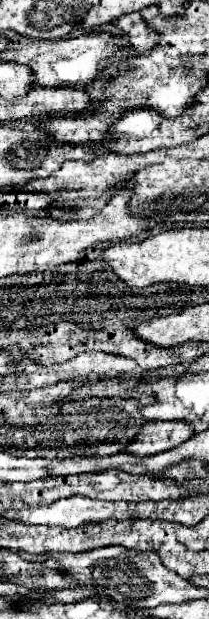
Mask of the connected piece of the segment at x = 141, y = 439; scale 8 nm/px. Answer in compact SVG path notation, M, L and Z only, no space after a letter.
M147 422L125 452L133 456L153 456L171 448L177 448L193 436L193 430L183 422Z

